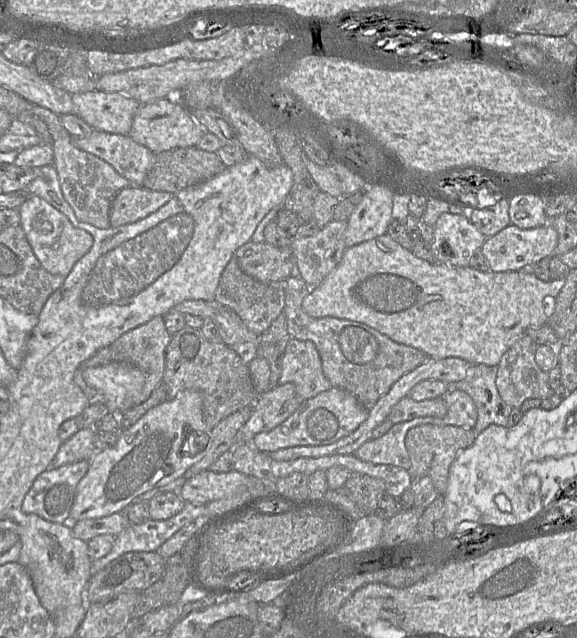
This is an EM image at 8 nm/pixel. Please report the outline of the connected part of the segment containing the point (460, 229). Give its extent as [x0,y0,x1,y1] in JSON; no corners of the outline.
[431,211,486,266]

